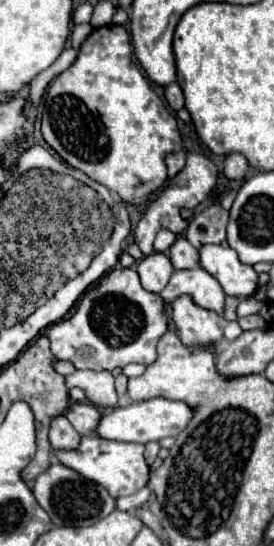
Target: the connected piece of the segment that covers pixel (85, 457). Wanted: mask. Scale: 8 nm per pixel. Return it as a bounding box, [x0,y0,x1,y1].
[53,433,149,497]

